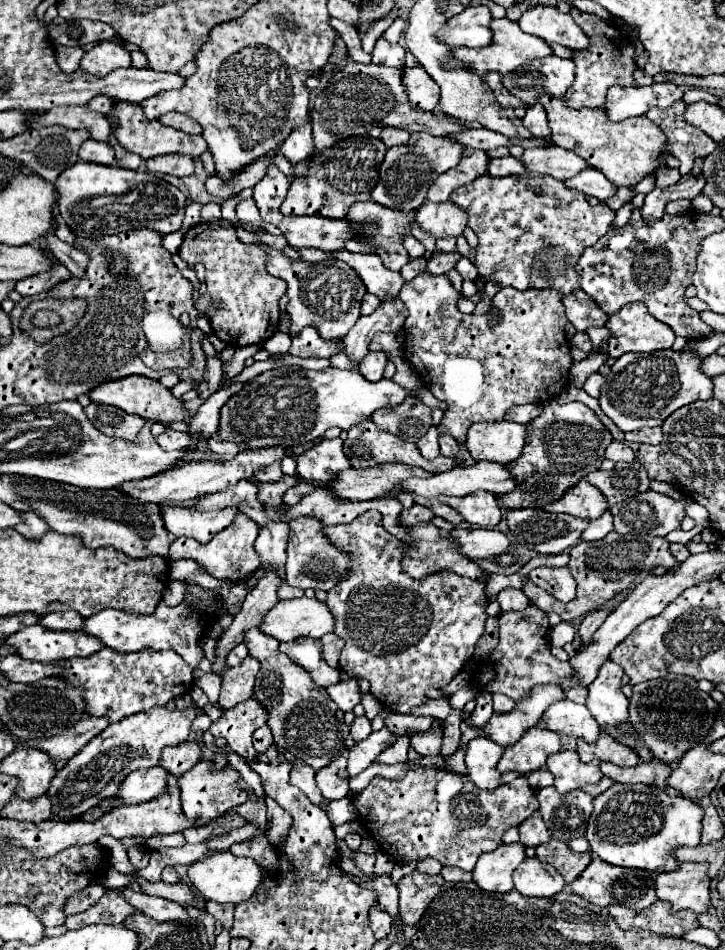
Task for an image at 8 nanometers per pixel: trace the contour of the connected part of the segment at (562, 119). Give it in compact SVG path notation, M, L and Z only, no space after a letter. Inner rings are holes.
M540 96L538 102L544 106L548 114L552 142L560 148L578 154L592 168L600 170L616 188L620 186L634 188L642 178L656 174L660 166L660 156L666 154L668 138L646 116L628 118L622 122L610 122L608 116L604 116L604 110L600 108L572 110L564 104L562 98L552 98L552 96Z

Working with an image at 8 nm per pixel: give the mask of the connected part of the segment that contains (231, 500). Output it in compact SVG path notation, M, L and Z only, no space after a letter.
M240 480L232 488L226 488L226 490L216 492L216 494L202 496L198 506L194 506L194 508L200 508L200 510L224 510L224 508L230 508L230 506L234 506L240 512L244 512L246 516L250 516L258 526L268 524L266 510L258 500L258 488L250 480Z

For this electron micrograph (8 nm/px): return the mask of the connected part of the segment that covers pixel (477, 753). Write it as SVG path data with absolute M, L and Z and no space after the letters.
M474 738L468 742L466 748L466 768L468 778L484 790L494 790L500 782L500 772L497 769L498 760L501 758L504 749L498 744L492 744L488 738Z

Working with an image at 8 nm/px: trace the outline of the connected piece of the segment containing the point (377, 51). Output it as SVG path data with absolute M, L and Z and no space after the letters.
M378 38L374 50L372 50L372 62L382 66L394 66L404 68L404 54L406 50L400 44L390 44L384 38Z

